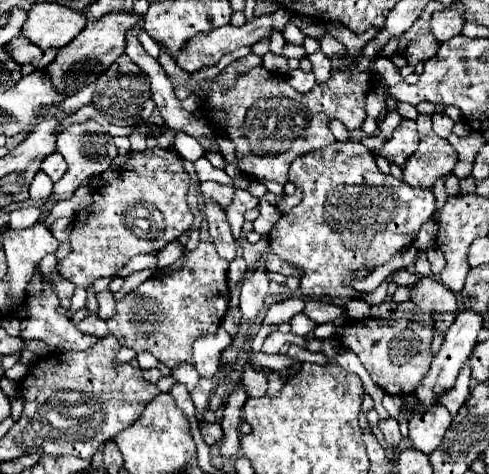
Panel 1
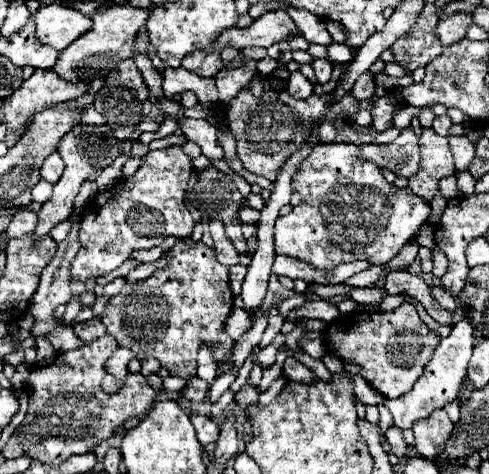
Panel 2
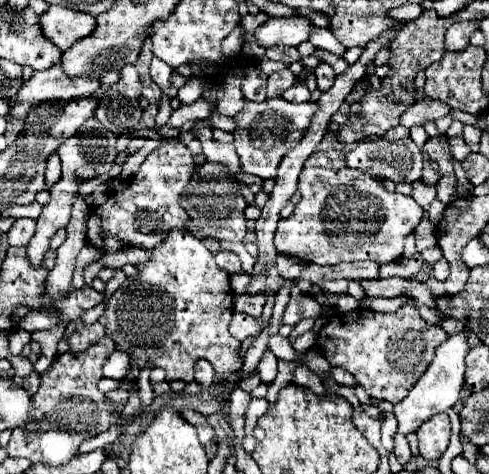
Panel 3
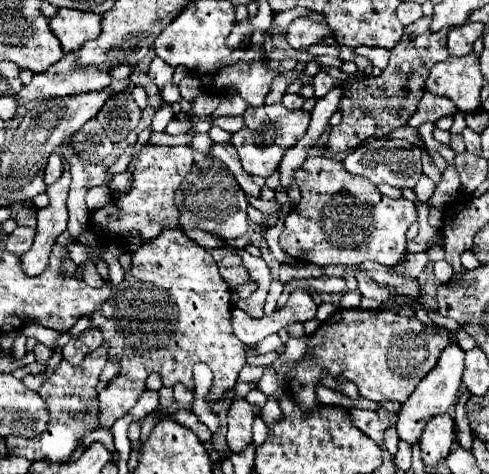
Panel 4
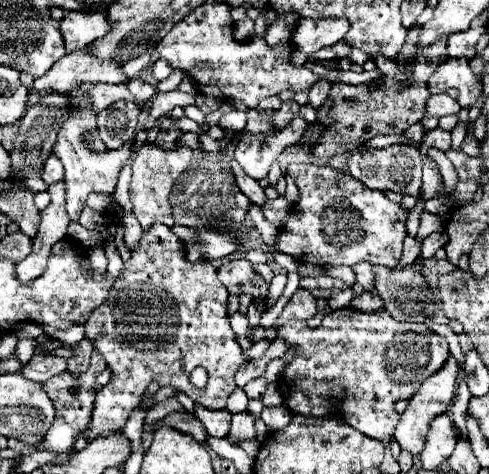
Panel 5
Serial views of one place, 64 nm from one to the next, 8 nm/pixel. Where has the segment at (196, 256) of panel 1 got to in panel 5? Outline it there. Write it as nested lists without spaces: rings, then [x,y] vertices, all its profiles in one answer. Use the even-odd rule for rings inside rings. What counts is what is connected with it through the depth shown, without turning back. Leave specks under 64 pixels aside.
[[[152,224],[152,228],[140,238],[140,244],[132,250],[130,260],[124,262],[124,268],[116,278],[112,292],[108,292],[108,300],[96,312],[92,312],[92,318],[88,318],[84,326],[84,336],[92,340],[94,348],[104,356],[108,368],[112,370],[112,378],[96,394],[92,422],[82,432],[82,436],[92,442],[104,434],[122,430],[130,412],[140,404],[142,394],[146,392],[150,382],[158,382],[160,386],[174,386],[186,392],[194,400],[194,404],[202,404],[208,410],[226,408],[226,400],[236,388],[234,374],[244,362],[242,348],[236,342],[228,322],[226,300],[228,290],[218,280],[214,266],[208,260],[190,264],[186,260],[184,242],[168,226]],[[196,366],[202,366],[208,372],[208,384],[202,390],[194,388],[188,380],[188,374]]]

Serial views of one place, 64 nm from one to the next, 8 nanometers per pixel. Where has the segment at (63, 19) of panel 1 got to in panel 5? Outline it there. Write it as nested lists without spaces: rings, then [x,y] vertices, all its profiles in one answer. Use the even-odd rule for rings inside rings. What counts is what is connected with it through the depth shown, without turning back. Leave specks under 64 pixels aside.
[[[66,12],[60,30],[66,40],[66,52],[76,52],[106,36],[110,22],[106,12]]]

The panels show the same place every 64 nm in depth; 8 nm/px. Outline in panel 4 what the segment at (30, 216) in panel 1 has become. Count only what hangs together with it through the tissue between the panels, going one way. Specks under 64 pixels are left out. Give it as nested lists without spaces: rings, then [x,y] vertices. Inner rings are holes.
[[[18,226],[6,240],[6,252],[12,252],[16,256],[22,256],[30,250],[32,246],[32,240],[34,240],[34,232],[30,228],[22,228]]]

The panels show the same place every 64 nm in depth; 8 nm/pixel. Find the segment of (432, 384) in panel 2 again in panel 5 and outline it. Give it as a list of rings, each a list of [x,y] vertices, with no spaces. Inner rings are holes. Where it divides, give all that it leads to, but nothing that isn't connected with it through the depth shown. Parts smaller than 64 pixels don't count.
[[[450,356],[448,362],[442,366],[440,372],[436,372],[434,376],[430,376],[428,380],[424,380],[424,384],[420,386],[420,390],[416,392],[416,396],[410,400],[408,408],[402,412],[400,416],[400,422],[396,426],[396,434],[394,434],[394,440],[400,444],[402,450],[410,452],[412,456],[420,454],[422,448],[424,448],[424,442],[426,442],[426,434],[428,434],[428,428],[430,428],[430,422],[444,414],[448,410],[448,406],[452,404],[454,400],[454,392],[456,392],[456,376],[458,376],[458,362]]]

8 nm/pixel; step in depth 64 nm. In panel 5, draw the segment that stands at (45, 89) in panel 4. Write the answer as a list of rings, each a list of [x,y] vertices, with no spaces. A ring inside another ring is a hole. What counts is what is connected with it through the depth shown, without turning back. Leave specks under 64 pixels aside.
[[[86,50],[66,54],[60,58],[46,76],[36,78],[32,92],[44,92],[46,88],[52,92],[68,94],[74,86],[84,84],[84,82],[110,82],[110,84],[120,84],[128,82],[130,78],[122,72],[122,64],[116,60],[100,60],[92,56]]]

